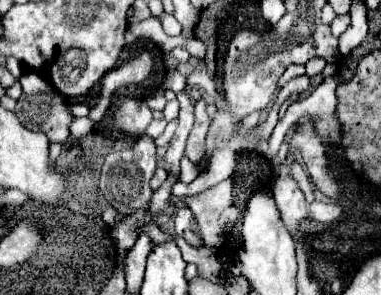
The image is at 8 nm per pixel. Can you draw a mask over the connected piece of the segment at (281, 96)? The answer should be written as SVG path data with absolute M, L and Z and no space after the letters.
M306 74L291 79L282 87L282 89L279 90L277 94L278 104L282 104L282 101L286 101L293 93L304 93L308 89L309 84L310 77L308 77Z

